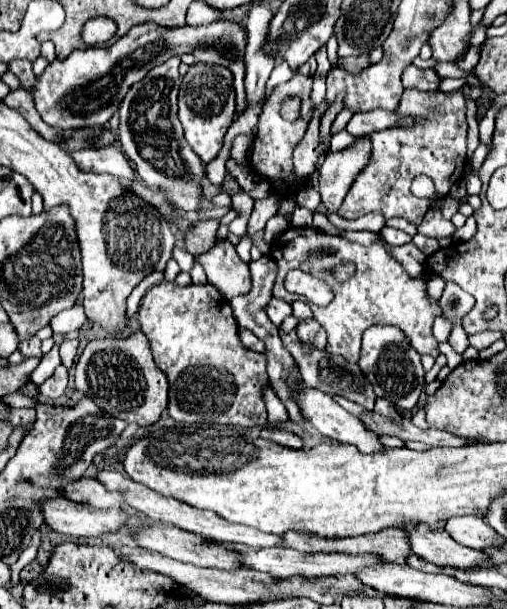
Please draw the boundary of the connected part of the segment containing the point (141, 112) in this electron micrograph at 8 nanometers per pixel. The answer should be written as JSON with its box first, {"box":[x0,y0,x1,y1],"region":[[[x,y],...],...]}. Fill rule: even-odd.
{"box":[119,57,205,213],"region":[[[171,57],[151,69],[143,81],[131,85],[119,107],[119,143],[125,157],[133,163],[137,175],[147,187],[163,189],[175,209],[189,213],[199,211],[205,195],[201,181],[205,177],[205,165],[199,155],[187,145],[183,127],[177,119],[177,93],[182,84],[179,75],[180,57]]]}

